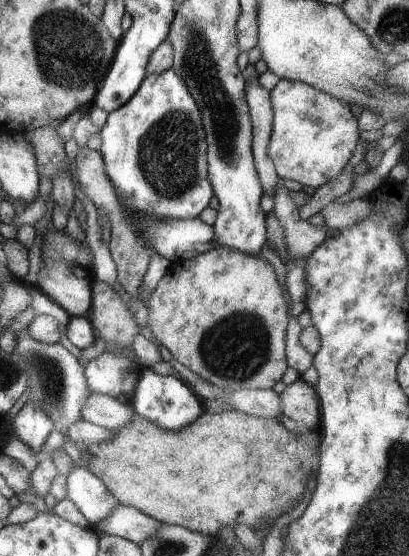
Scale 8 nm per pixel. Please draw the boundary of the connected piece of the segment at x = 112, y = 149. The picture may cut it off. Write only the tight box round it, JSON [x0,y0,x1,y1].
[98,68,213,221]

